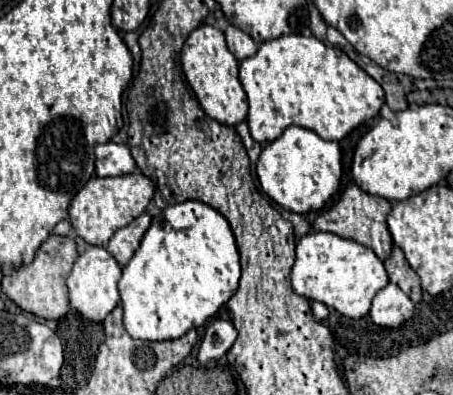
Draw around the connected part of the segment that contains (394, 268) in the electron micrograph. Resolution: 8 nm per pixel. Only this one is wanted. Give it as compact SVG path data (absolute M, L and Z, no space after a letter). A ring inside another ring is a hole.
M393 246L389 258L383 264L385 264L385 270L389 274L389 282L397 284L403 292L407 292L413 302L419 302L421 300L419 276L413 272L413 268L409 266L409 262L405 260L401 248Z

